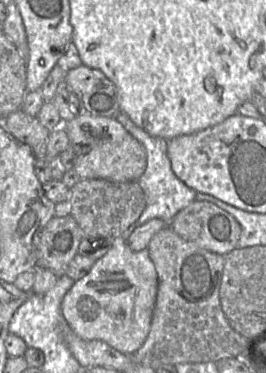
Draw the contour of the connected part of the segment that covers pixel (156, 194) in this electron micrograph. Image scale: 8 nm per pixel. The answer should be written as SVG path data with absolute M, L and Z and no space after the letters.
M120 113L115 119L144 146L147 154L146 170L138 179L138 183L145 194L146 207L139 219L123 232L121 238L127 241L136 228L151 219L158 218L169 225L171 220L180 210L197 200L197 192L189 188L174 174L167 155L167 140L149 135L146 131L135 125L124 113Z

